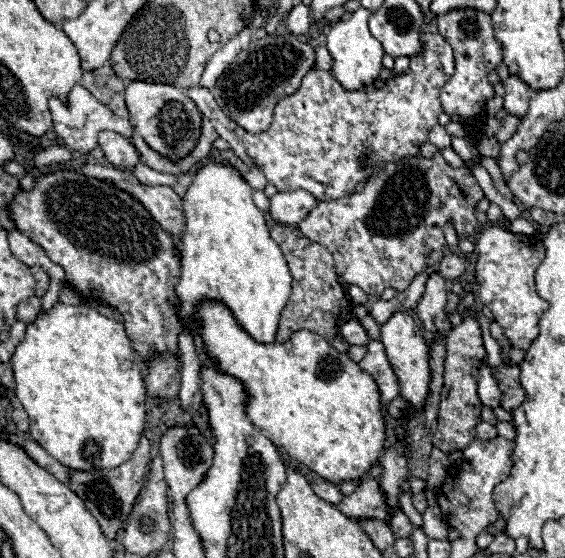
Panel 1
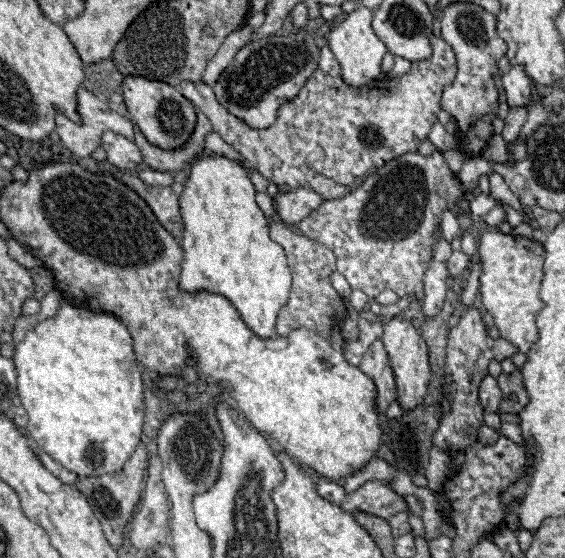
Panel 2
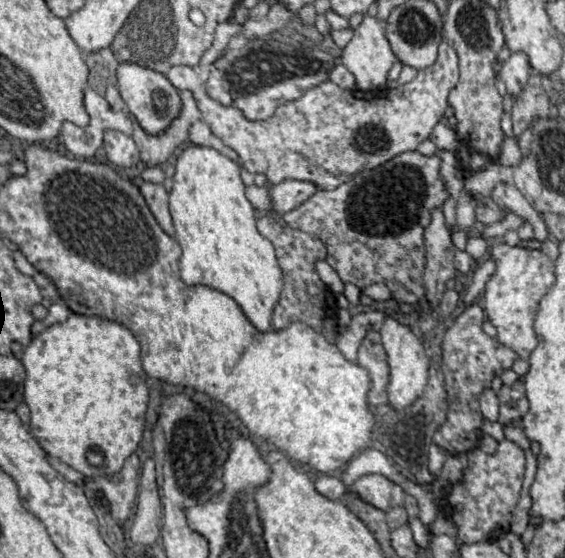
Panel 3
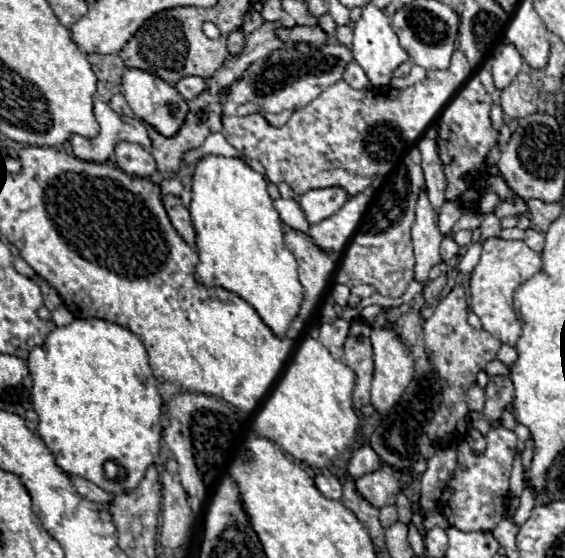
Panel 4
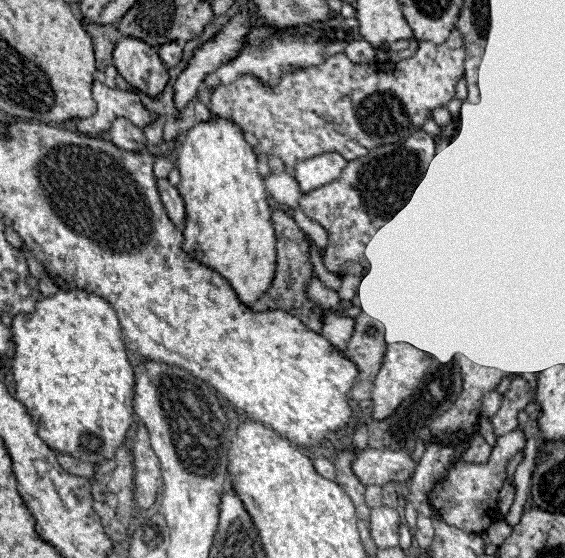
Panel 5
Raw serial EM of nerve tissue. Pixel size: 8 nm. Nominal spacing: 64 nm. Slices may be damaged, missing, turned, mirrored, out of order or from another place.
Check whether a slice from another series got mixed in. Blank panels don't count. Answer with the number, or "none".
none

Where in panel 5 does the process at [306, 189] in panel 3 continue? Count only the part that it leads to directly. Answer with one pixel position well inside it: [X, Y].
[323, 169]

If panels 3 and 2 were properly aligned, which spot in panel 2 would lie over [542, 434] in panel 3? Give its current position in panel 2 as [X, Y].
[543, 429]

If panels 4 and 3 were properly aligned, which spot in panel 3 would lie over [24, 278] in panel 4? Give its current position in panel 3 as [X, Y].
[23, 278]

